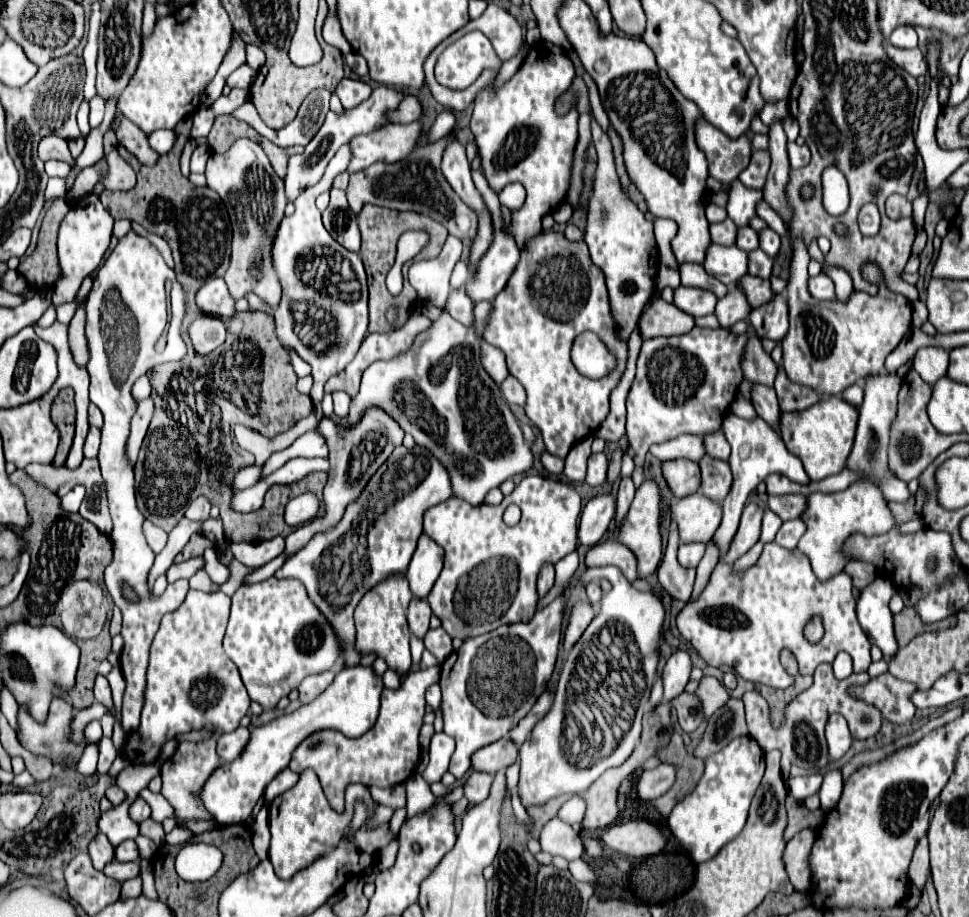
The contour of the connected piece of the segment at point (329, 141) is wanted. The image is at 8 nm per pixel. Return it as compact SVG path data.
M376 85L374 91L372 91L372 95L370 95L364 103L360 103L358 107L346 109L346 111L340 113L340 115L334 113L334 111L330 111L330 113L326 115L326 121L324 121L324 125L320 127L320 131L318 131L318 133L314 135L314 139L306 145L304 153L302 153L302 155L294 155L294 157L290 157L290 161L288 161L288 173L286 173L286 177L284 177L288 199L294 201L304 189L308 189L308 187L312 187L314 183L318 183L320 177L324 175L326 163L334 157L334 153L336 153L344 143L352 141L352 137L358 137L358 135L364 135L364 133L374 133L374 131L382 129L384 125L388 125L388 123L390 123L388 111L398 109L398 105L400 105L400 101L402 101L404 97L406 97L406 95L404 95L402 91L398 91L398 89L394 89L394 87Z

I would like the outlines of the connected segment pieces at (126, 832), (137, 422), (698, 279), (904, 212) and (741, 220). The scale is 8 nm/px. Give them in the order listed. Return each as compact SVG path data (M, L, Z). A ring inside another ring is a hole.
M134 795L128 797L122 805L118 805L118 807L114 807L114 809L102 813L102 817L100 817L100 821L98 821L100 831L110 839L110 843L112 843L114 847L120 845L120 843L126 841L126 839L136 839L136 837L138 837L140 825L138 825L136 821L132 821L130 815L128 815L128 807L130 807L132 799L134 799Z
M146 397L144 401L140 401L138 405L138 411L134 415L134 427L132 427L132 433L130 433L130 457L136 461L138 457L138 451L142 447L144 437L146 437L146 431L150 427L150 421L154 417L154 399L152 397Z
M682 263L680 265L680 277L682 277L682 285L684 287L708 289L708 291L714 291L716 297L724 297L728 293L728 287L722 285L720 281L716 281L712 275L708 275L706 269L702 269L702 265Z
M888 197L888 201L886 201L886 215L890 219L912 217L912 203L906 201L904 197Z
M738 179L732 183L728 193L728 217L738 225L746 227L756 217L756 207L762 201L762 191L744 187Z

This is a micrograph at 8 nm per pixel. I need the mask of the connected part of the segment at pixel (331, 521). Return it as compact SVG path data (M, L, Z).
M370 409L368 413L364 413L364 417L360 417L360 421L356 425L352 425L352 429L348 429L348 433L340 433L338 425L330 419L322 419L320 425L316 427L316 431L320 435L324 435L324 439L330 447L330 457L328 457L330 473L328 473L328 483L324 487L326 513L324 513L324 517L316 517L312 521L304 523L302 527L298 527L294 533L290 533L286 537L286 551L290 555L294 555L304 543L308 543L312 535L316 535L318 531L326 531L340 521L346 505L360 495L360 491L364 489L368 479L388 459L388 455L394 451L394 447L402 445L402 439L404 439L404 431L400 429L400 425L396 425L396 421L392 421L392 417L388 417L388 413L384 413L382 409Z

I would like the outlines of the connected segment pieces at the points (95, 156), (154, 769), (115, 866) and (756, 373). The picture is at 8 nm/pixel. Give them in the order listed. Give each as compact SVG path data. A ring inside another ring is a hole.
M110 99L106 102L104 120L97 129L91 129L88 137L85 139L85 146L79 157L76 158L76 165L71 168L66 177L67 192L70 191L74 181L84 167L94 165L104 156L103 136L109 129L111 121L117 112L117 99Z
M158 763L150 765L150 767L134 767L134 765L128 765L126 769L122 769L116 777L116 785L124 791L140 791L142 787L146 787L150 783L152 777L156 777L160 773L158 769Z
M112 861L104 867L104 873L116 881L128 881L132 877L140 875L140 863L138 861L130 861L130 863L120 863L120 861Z
M754 333L748 341L744 361L742 361L742 369L744 369L744 377L750 379L752 383L760 383L766 387L774 385L778 365L772 361L772 357L768 353L764 353L762 343Z

